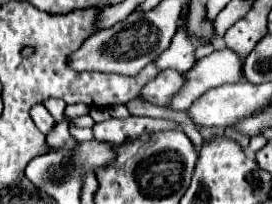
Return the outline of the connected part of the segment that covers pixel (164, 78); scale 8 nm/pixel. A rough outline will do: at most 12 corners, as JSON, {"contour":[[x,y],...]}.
{"contour":[[161,70],[141,98],[167,106],[181,88],[179,72]]}

